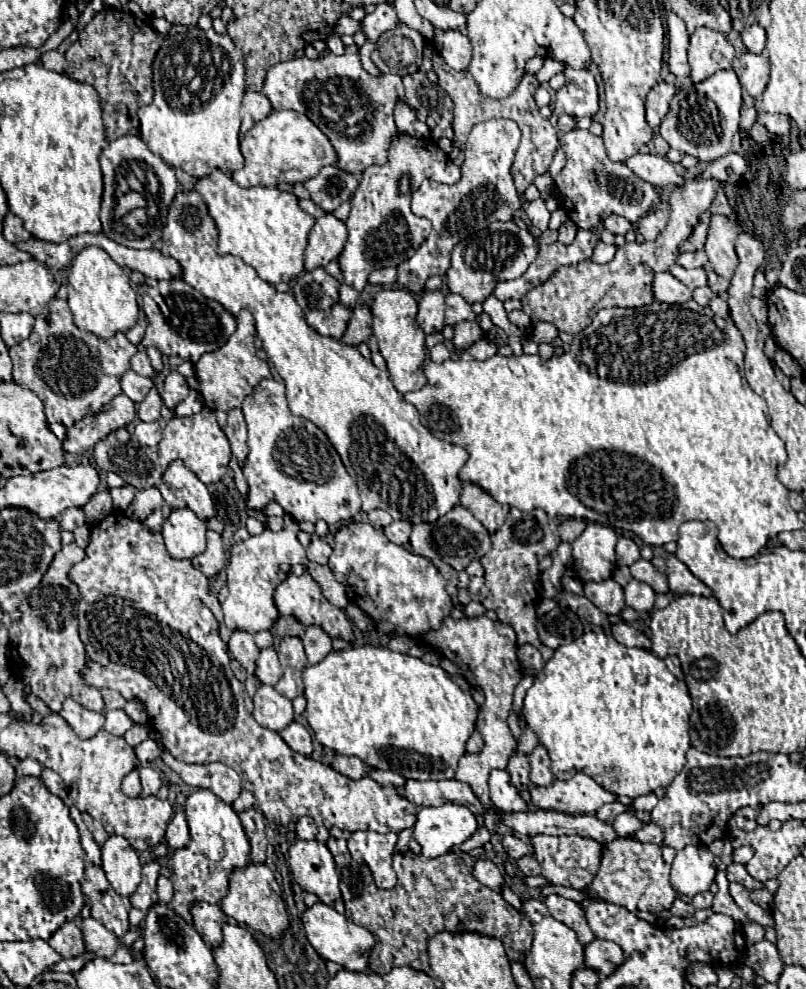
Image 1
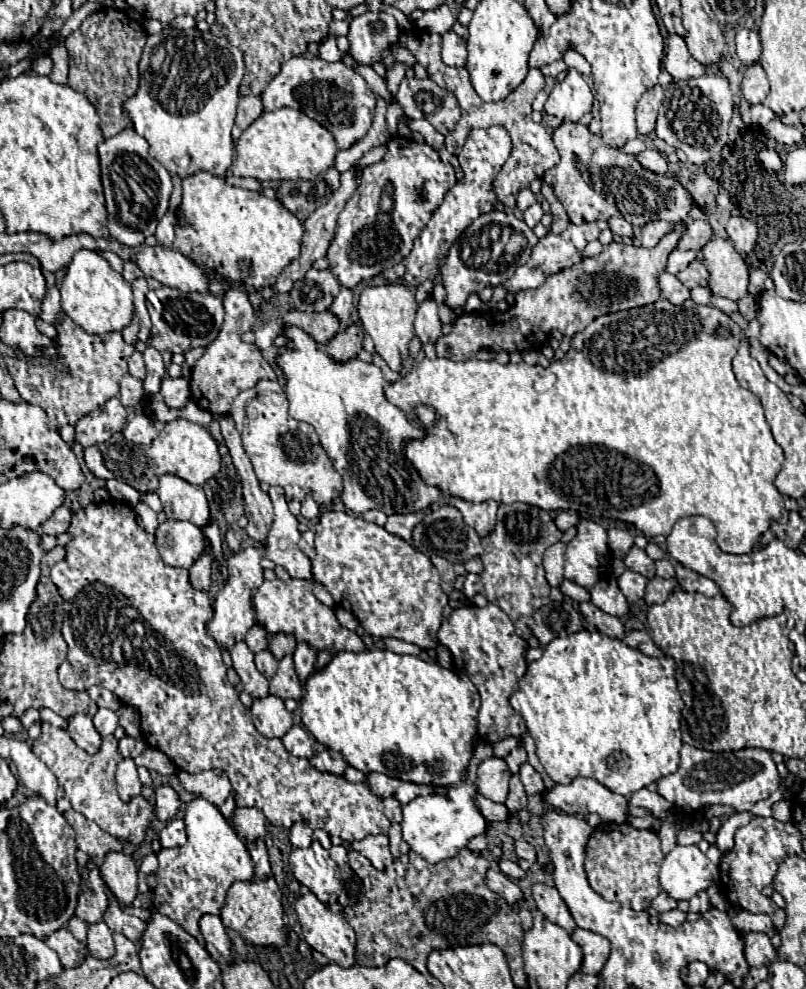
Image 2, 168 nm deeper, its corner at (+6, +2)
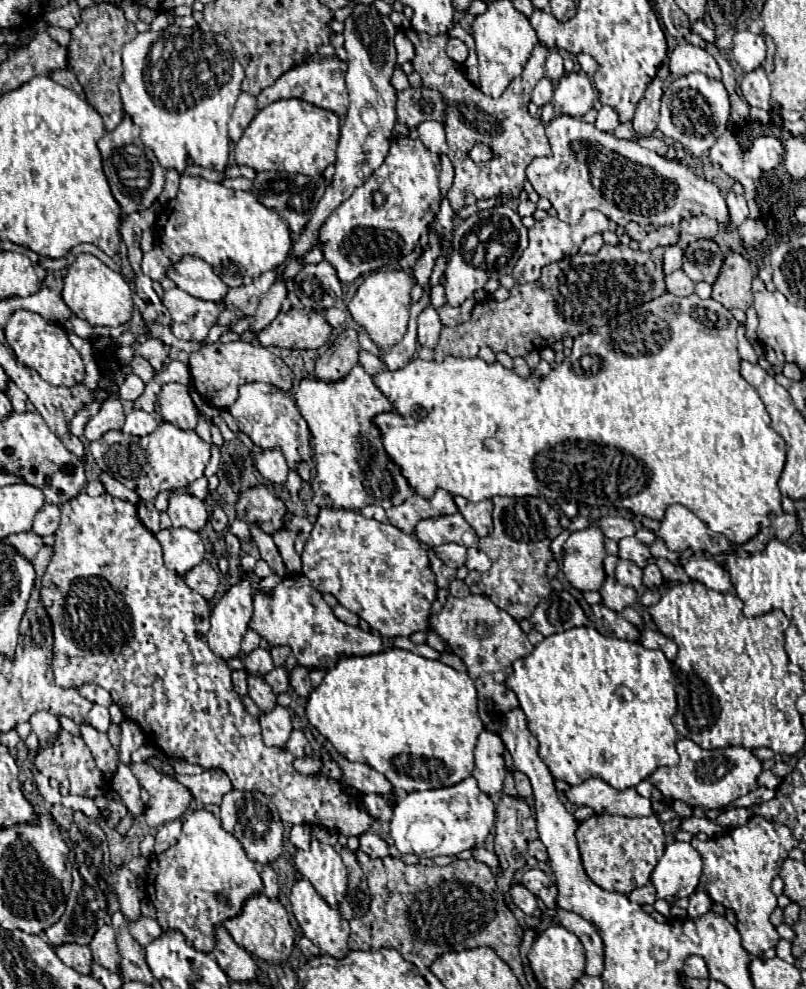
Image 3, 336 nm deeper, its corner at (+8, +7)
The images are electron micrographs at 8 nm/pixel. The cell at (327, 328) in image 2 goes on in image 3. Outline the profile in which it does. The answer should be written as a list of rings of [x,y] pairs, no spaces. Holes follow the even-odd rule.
[[[291,309],[287,313],[279,313],[267,329],[257,333],[257,341],[263,347],[273,345],[279,349],[319,349],[327,343],[329,337],[331,337],[331,327],[325,321],[325,317],[321,313],[307,311],[307,309]]]

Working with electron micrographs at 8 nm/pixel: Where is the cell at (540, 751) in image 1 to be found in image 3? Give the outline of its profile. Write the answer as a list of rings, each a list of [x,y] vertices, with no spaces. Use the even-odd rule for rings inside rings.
[[[515,771],[515,773],[513,773],[513,777],[515,777],[517,793],[519,793],[523,799],[533,797],[533,791],[531,791],[531,783],[529,783],[529,779],[527,779],[523,773],[519,773],[519,771]]]

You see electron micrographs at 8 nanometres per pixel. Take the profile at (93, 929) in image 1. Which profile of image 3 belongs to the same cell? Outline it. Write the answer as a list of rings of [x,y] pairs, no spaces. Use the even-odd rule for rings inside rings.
[[[103,925],[93,941],[91,941],[91,951],[93,951],[93,961],[99,963],[101,967],[119,973],[119,951],[117,951],[117,943],[115,943],[115,933],[109,925]]]

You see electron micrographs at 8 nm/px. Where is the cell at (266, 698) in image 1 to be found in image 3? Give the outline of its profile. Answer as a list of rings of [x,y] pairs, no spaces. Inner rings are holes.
[[[275,707],[271,713],[261,715],[261,729],[263,729],[263,743],[269,747],[285,747],[293,727],[291,717],[285,707]]]

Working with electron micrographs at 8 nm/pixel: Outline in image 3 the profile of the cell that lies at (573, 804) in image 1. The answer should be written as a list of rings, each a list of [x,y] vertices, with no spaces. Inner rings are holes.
[[[587,779],[581,785],[571,787],[567,799],[575,805],[587,805],[595,813],[623,815],[623,817],[649,817],[653,815],[651,801],[641,797],[633,787],[617,791],[601,779]]]

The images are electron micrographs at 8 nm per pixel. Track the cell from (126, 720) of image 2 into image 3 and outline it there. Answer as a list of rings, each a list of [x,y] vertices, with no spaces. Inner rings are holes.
[[[125,719],[121,723],[121,745],[119,745],[119,757],[121,757],[121,763],[125,765],[131,765],[131,753],[137,751],[141,745],[145,743],[145,735],[143,731],[139,729],[139,725],[135,721],[129,721]]]

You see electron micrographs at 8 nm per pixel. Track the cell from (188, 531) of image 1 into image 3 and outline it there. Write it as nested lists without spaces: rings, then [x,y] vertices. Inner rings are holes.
[[[165,529],[157,533],[159,543],[163,545],[165,567],[175,571],[179,577],[185,577],[195,565],[203,561],[205,547],[199,533],[191,529]]]

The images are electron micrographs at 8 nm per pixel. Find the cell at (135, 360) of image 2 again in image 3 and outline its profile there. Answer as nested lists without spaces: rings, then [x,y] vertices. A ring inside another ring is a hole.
[[[133,357],[131,359],[131,367],[133,367],[133,373],[137,375],[137,377],[141,377],[145,383],[149,383],[151,379],[153,379],[153,375],[155,375],[155,371],[151,369],[151,365],[149,365],[149,361],[145,361],[143,357]]]

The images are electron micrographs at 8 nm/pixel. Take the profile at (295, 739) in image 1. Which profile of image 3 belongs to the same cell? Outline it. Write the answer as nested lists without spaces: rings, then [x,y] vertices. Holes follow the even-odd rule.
[[[293,731],[287,745],[285,745],[287,751],[293,753],[293,757],[305,757],[305,755],[311,755],[311,745],[309,741],[305,739],[303,731]]]

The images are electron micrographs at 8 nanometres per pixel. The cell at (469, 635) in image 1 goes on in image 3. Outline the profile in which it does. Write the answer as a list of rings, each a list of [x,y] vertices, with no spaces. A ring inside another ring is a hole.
[[[449,595],[441,613],[433,615],[429,619],[429,625],[443,641],[453,647],[453,653],[465,661],[479,699],[491,699],[499,715],[513,707],[519,707],[515,693],[511,689],[507,691],[505,681],[511,675],[513,661],[527,657],[533,651],[533,645],[521,631],[519,623],[507,611],[499,609],[485,595],[467,595],[461,599]]]

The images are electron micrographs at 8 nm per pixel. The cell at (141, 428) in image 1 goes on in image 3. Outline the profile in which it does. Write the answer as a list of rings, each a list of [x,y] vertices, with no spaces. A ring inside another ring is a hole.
[[[131,411],[125,419],[125,427],[123,427],[123,433],[127,435],[149,435],[157,429],[157,421],[151,413],[145,413],[145,411]]]

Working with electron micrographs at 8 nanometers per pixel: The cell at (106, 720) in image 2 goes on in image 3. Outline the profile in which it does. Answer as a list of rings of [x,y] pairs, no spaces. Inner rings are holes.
[[[93,705],[93,709],[89,711],[89,715],[85,717],[85,723],[99,729],[99,731],[107,731],[109,725],[111,725],[111,719],[109,719],[109,711],[107,707],[101,707],[101,705]]]

